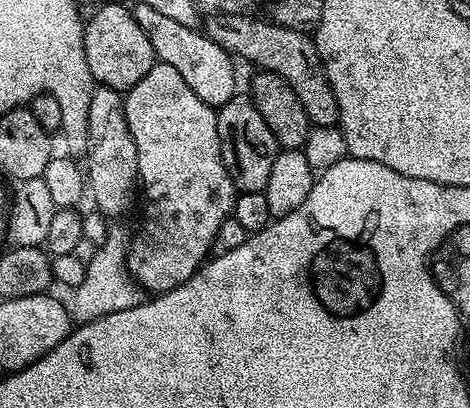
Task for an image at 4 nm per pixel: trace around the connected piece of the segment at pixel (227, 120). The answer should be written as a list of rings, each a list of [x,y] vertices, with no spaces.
[[[237,94],[218,108],[217,134],[223,161],[236,189],[239,192],[263,191],[269,182],[269,174],[273,171],[273,162],[281,149],[277,138],[273,138],[273,130],[265,126],[265,118],[261,118],[261,110],[257,110],[250,95]]]

